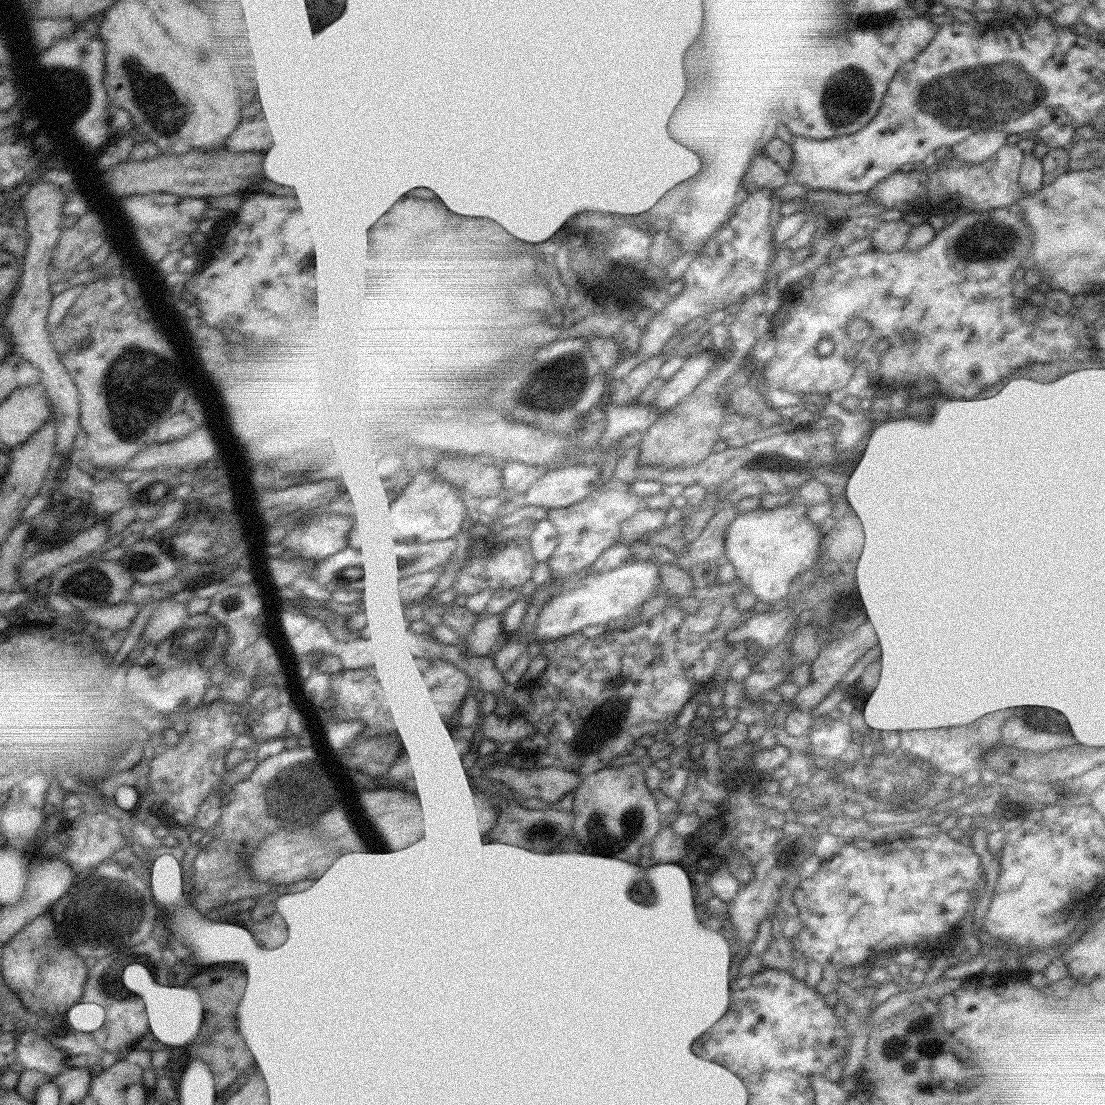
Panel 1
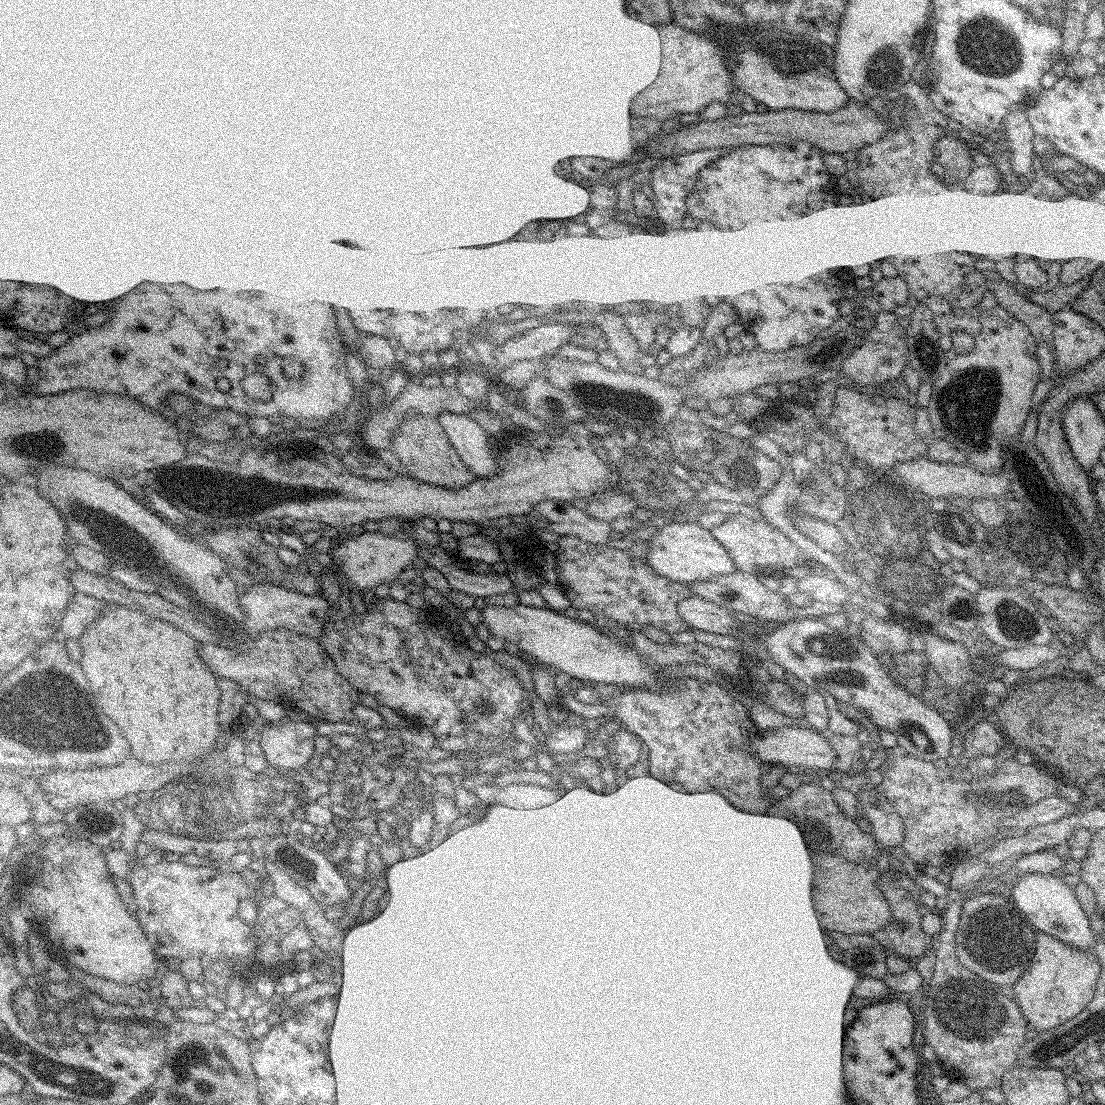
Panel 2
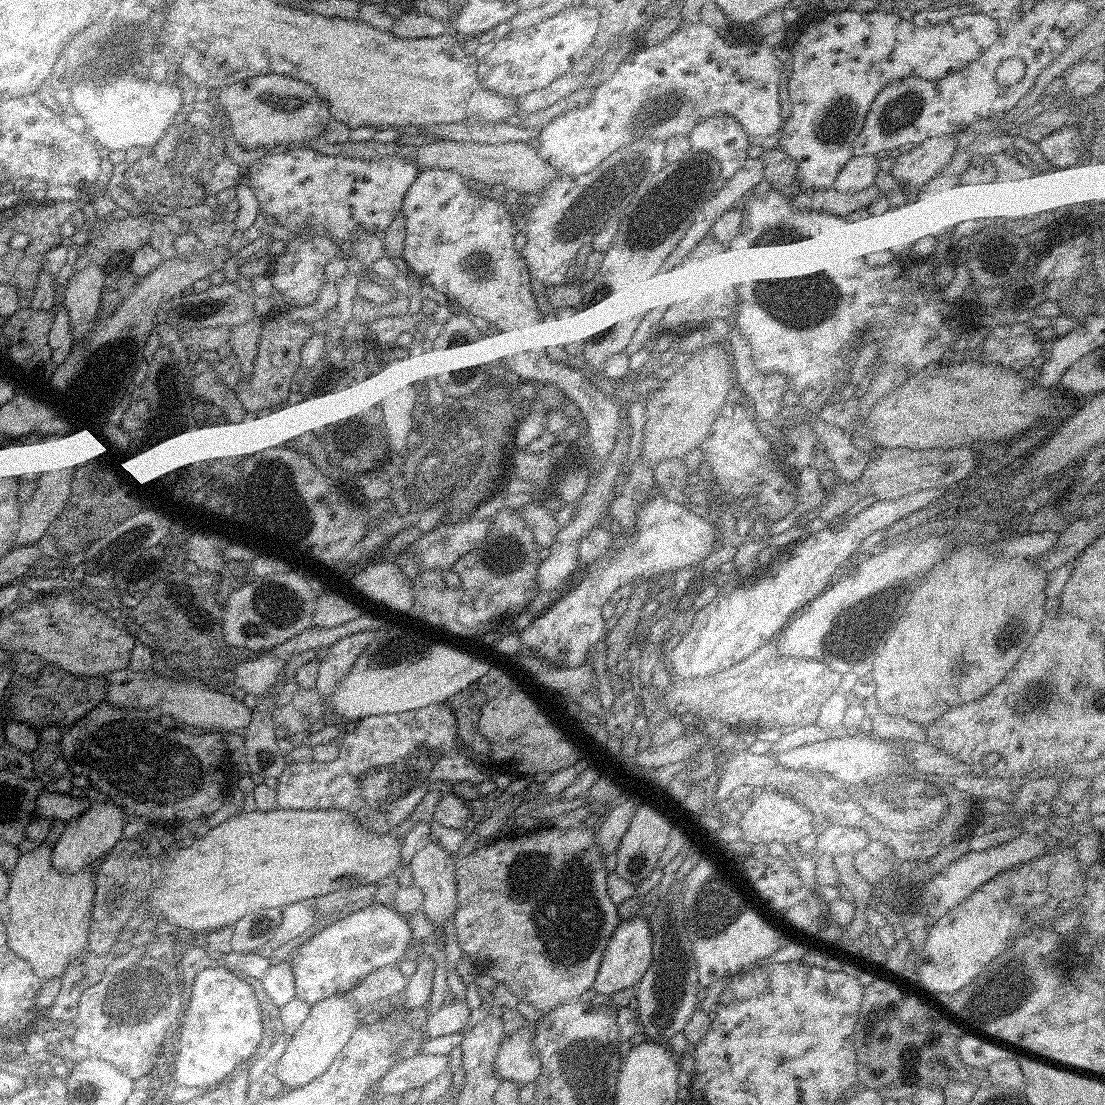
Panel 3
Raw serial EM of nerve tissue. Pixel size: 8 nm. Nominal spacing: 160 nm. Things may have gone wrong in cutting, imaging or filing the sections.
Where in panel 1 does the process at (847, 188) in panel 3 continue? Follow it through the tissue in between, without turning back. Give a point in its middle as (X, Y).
(941, 189)

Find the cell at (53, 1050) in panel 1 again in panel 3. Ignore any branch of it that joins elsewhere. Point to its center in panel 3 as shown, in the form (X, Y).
(98, 1088)

